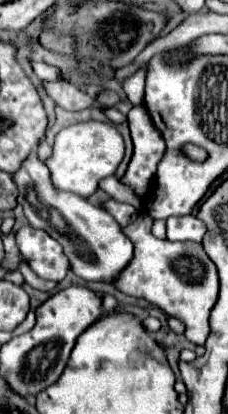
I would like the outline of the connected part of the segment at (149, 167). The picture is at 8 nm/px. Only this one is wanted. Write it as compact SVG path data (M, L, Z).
M143 105L133 107L127 113L131 137L133 137L133 159L121 177L121 183L133 187L135 195L147 203L151 197L151 181L155 177L155 167L165 155L165 141L161 133L153 127Z

